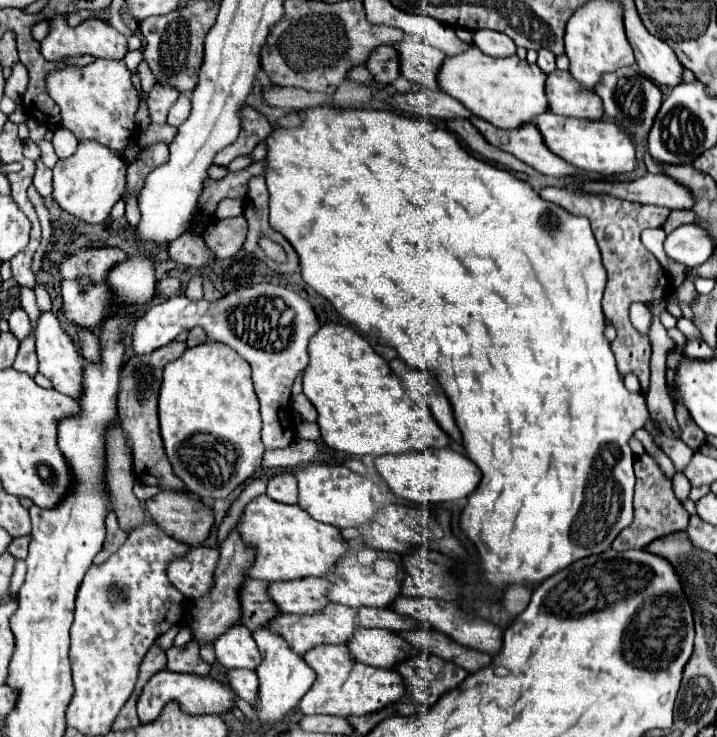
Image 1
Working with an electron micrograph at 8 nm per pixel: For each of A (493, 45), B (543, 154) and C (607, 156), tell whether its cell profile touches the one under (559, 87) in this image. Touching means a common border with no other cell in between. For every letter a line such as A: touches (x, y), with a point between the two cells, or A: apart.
A: apart
B: apart
C: touches (574, 116)

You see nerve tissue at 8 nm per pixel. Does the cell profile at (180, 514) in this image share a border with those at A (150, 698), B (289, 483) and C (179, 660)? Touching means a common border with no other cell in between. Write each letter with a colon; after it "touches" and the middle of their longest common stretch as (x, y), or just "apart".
A: apart
B: apart
C: apart

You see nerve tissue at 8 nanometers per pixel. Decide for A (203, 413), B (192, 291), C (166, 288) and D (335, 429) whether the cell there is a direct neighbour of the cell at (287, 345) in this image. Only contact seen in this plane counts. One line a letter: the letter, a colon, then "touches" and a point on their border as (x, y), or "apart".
A: touches (252, 382)
B: touches (191, 298)
C: touches (172, 296)
D: touches (308, 345)

